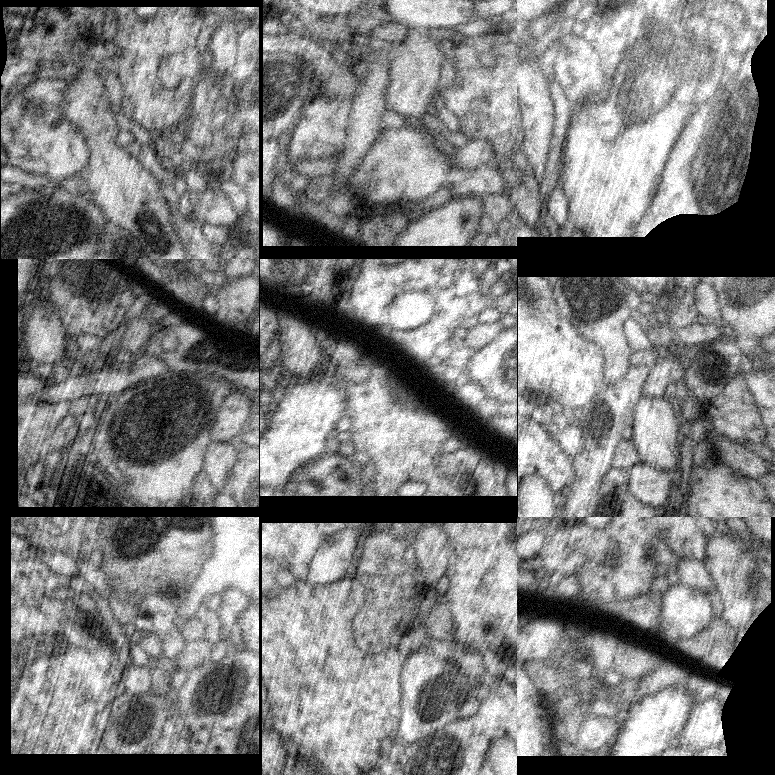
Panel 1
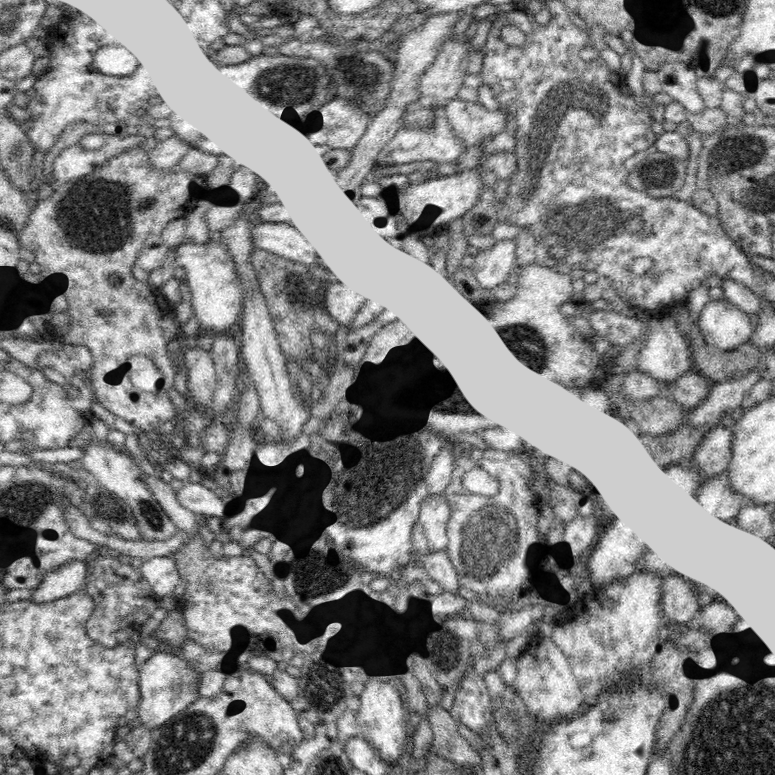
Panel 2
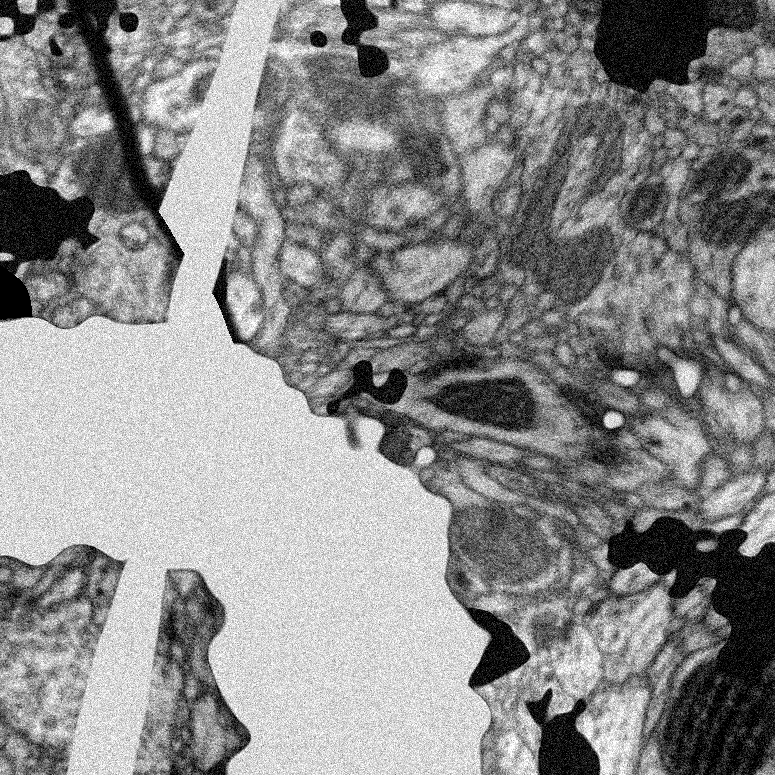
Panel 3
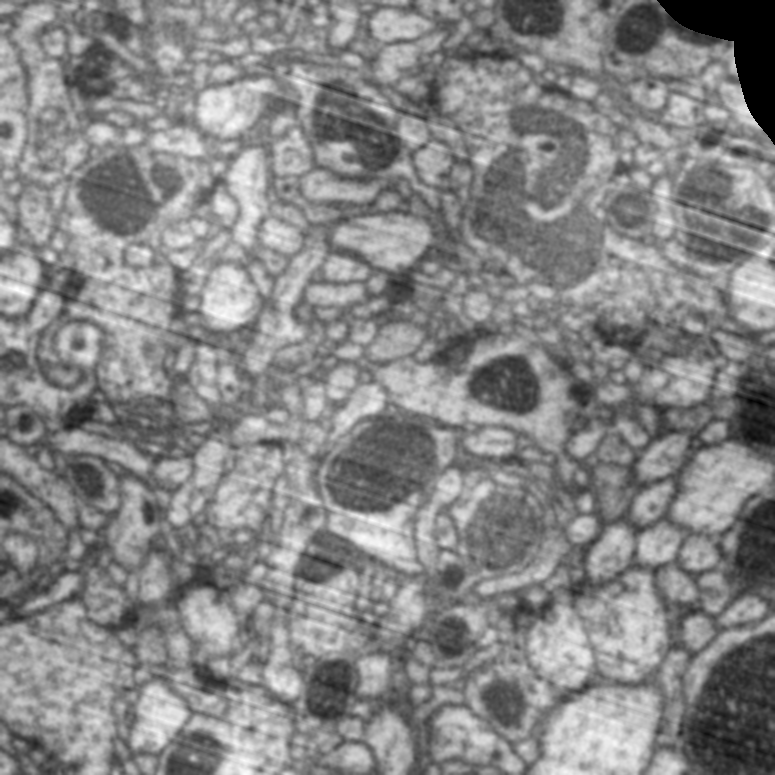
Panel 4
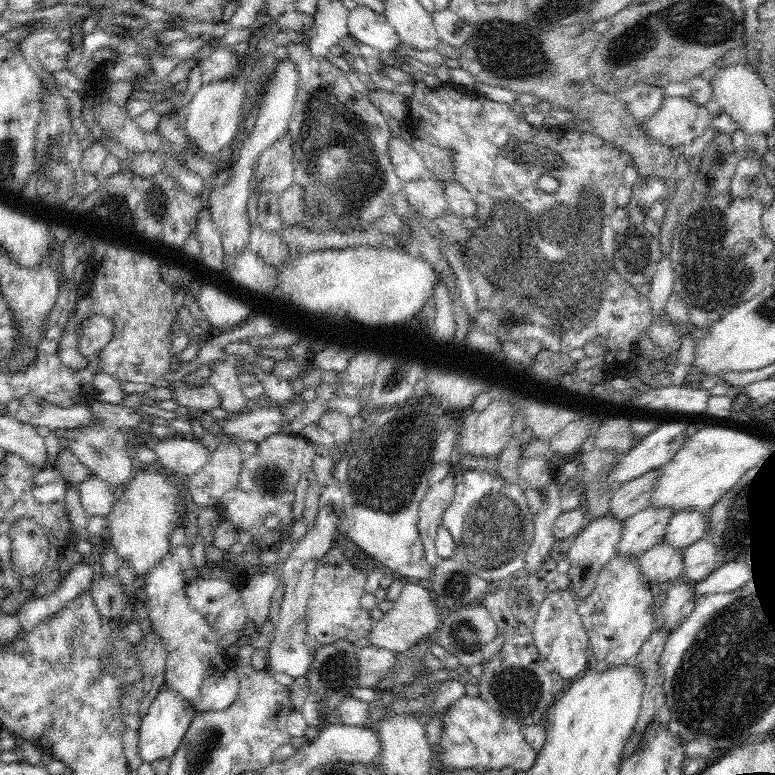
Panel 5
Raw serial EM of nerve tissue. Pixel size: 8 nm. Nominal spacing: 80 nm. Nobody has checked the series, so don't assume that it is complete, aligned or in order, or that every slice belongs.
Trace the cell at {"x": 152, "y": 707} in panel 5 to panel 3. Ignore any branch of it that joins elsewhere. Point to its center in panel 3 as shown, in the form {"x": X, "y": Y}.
{"x": 212, "y": 729}

